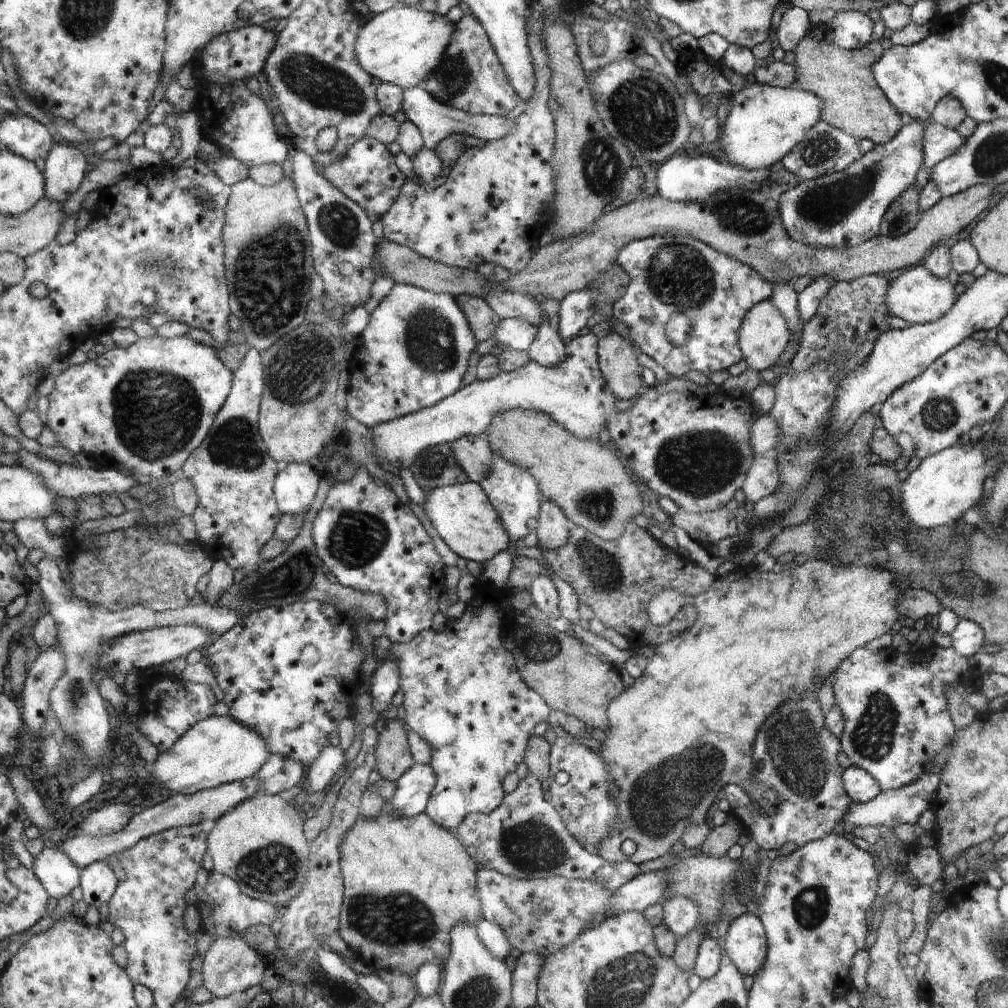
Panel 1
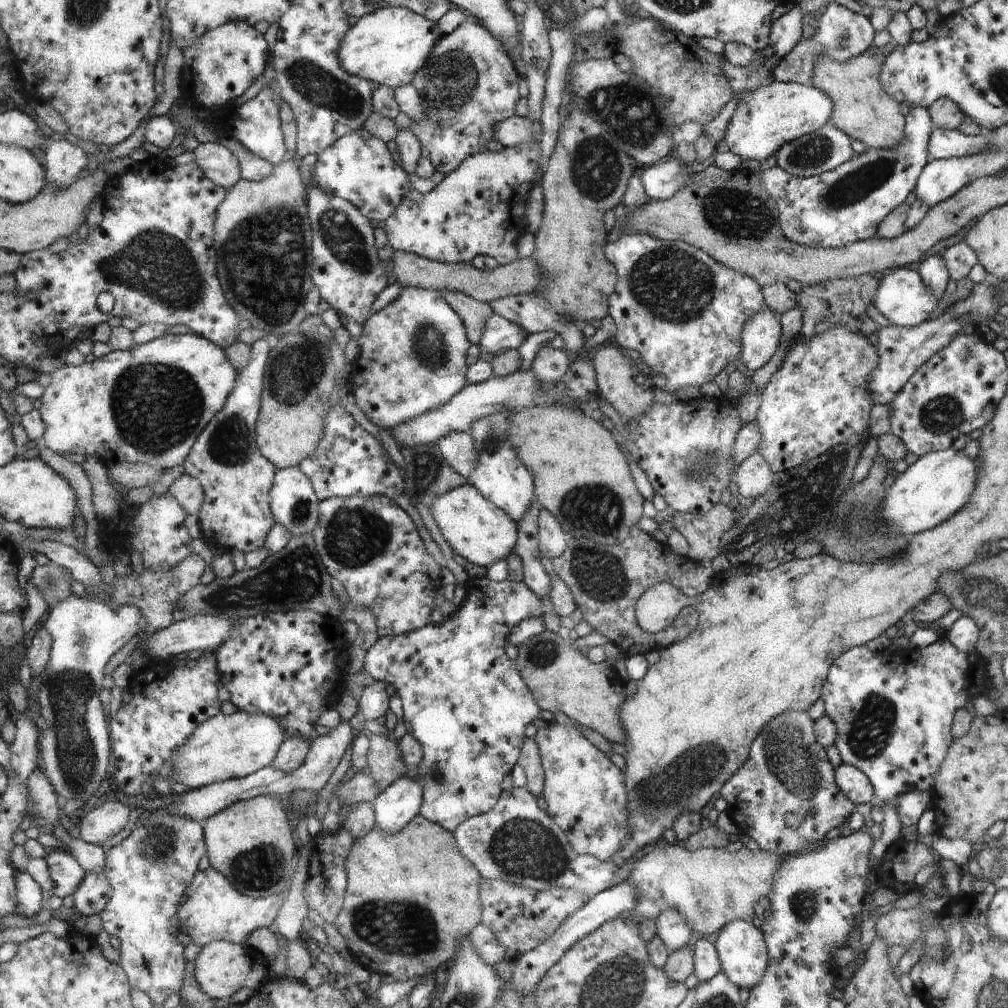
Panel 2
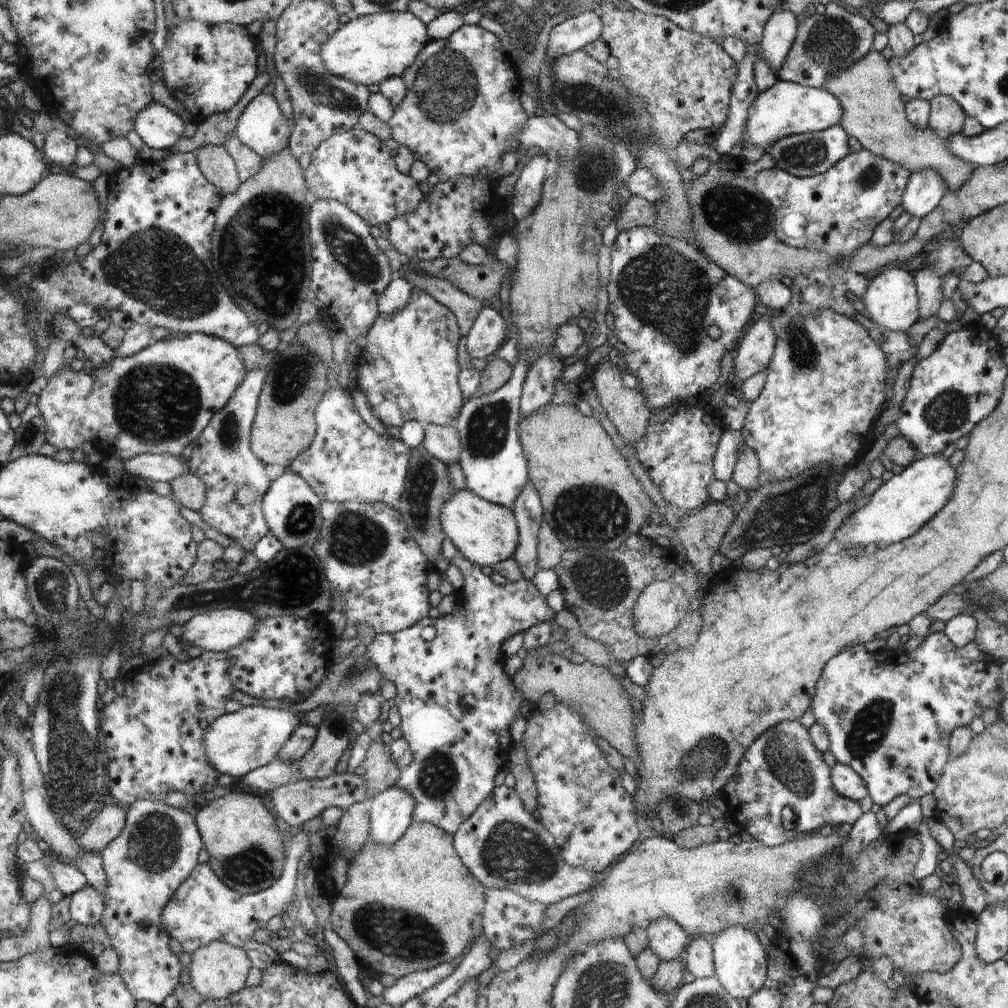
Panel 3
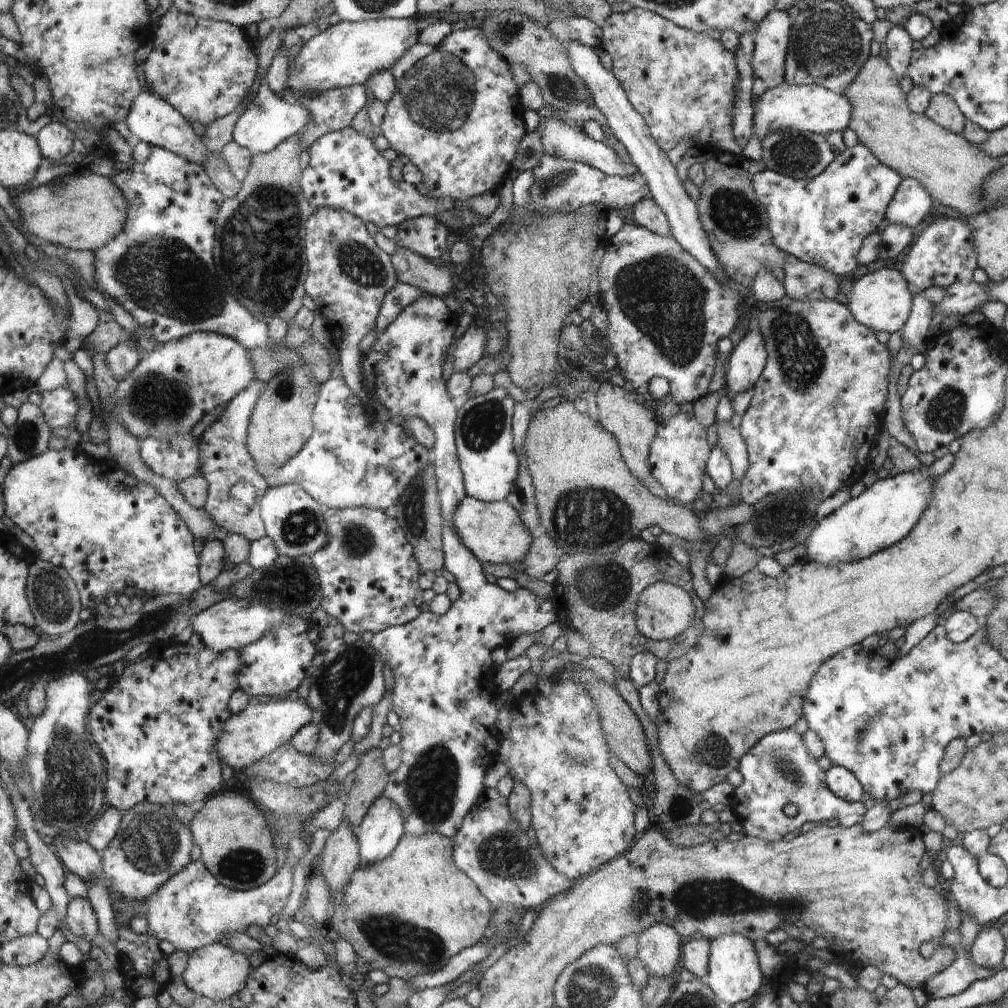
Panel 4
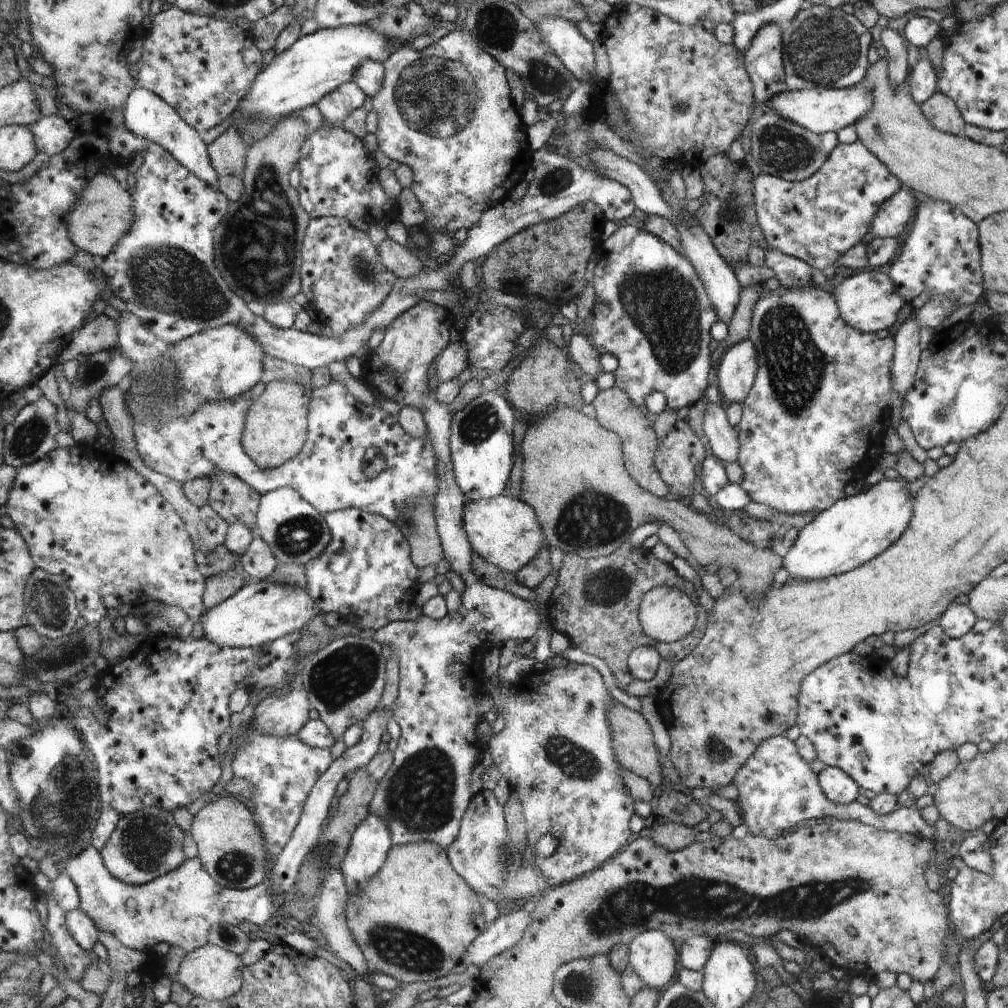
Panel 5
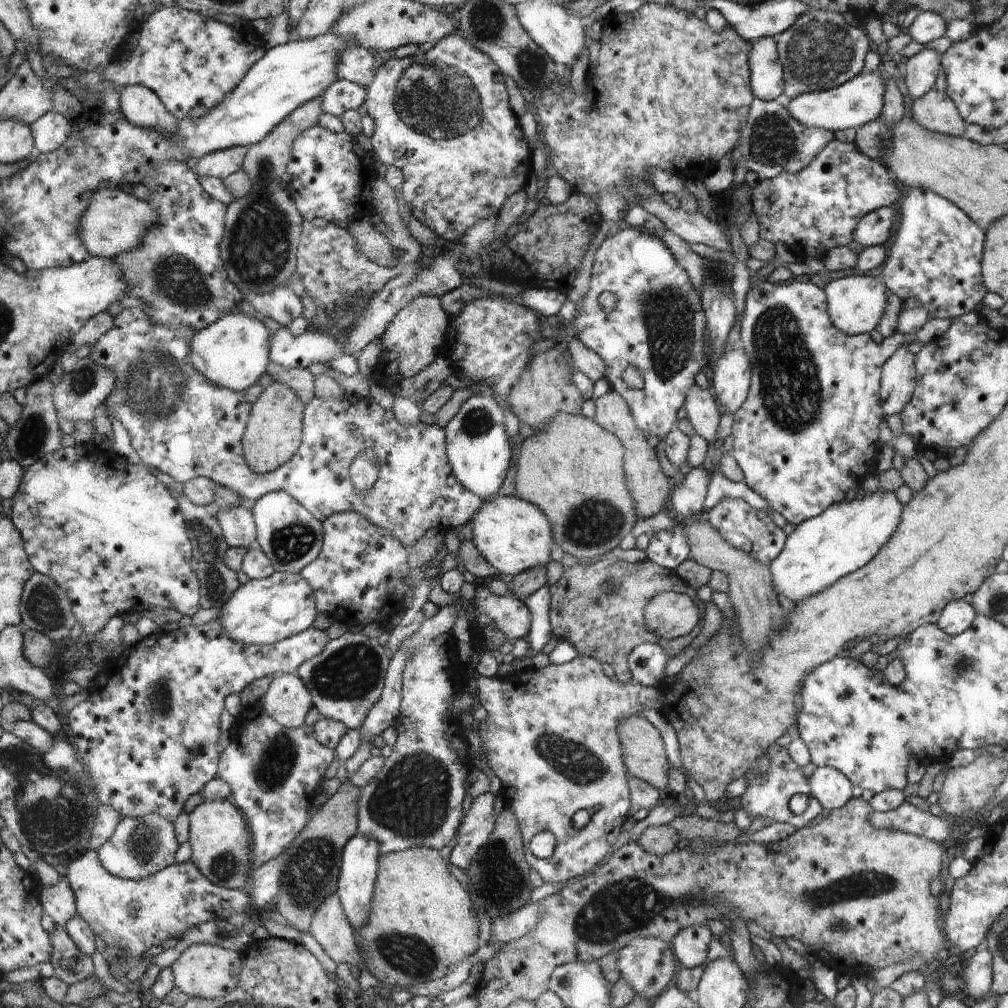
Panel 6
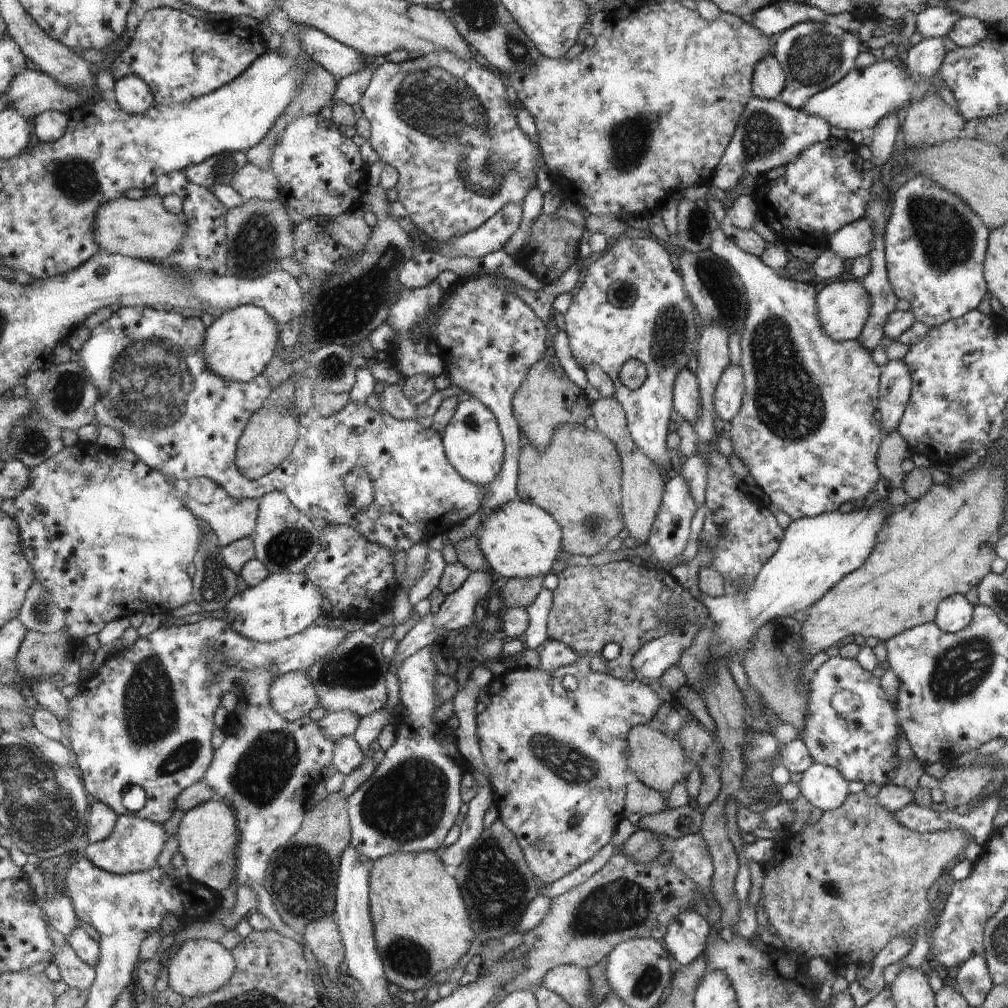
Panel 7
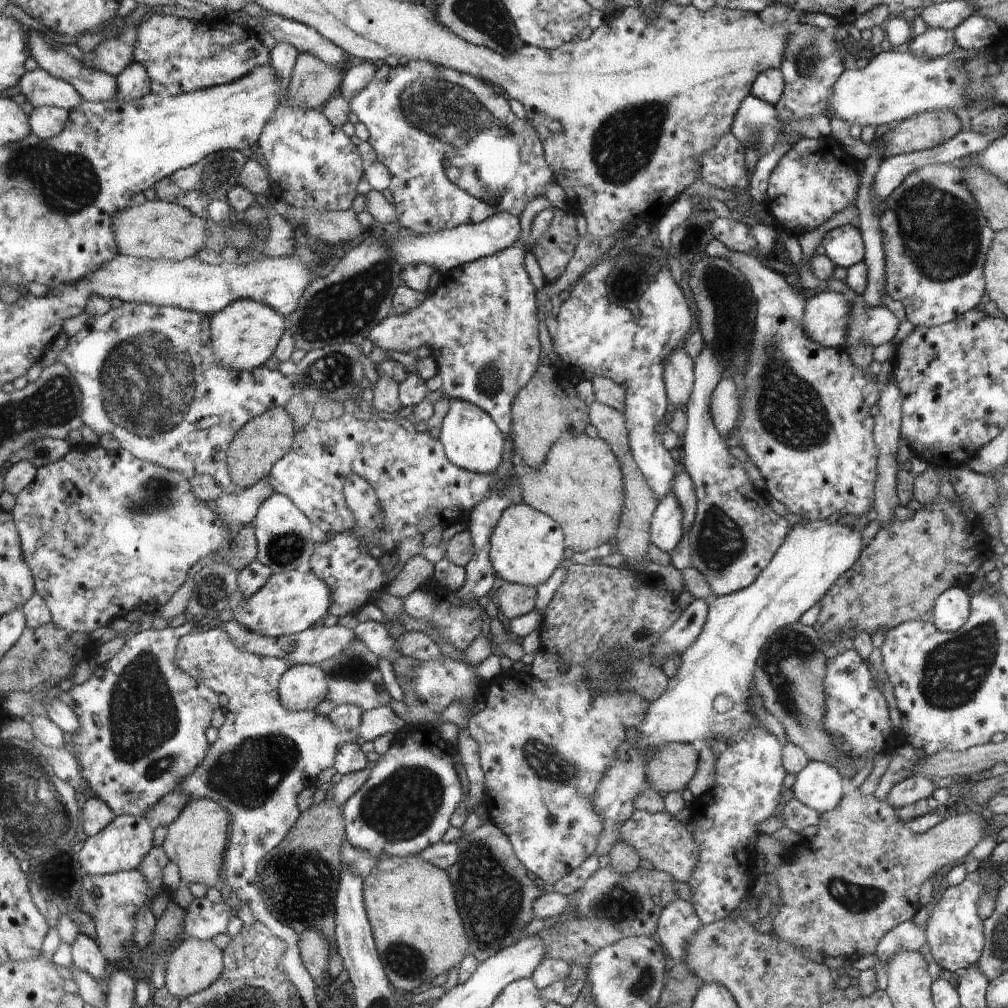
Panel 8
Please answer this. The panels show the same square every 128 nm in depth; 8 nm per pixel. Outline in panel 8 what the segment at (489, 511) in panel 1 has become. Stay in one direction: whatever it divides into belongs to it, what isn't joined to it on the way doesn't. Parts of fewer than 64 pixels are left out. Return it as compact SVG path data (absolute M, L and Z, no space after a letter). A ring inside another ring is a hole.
M512 503L500 515L499 522L491 534L489 559L495 574L504 578L508 583L518 583L531 587L537 587L539 584L546 582L559 567L562 554L564 554L566 534L562 534L562 529L563 527L547 513L540 512L539 509L532 508L531 505L526 503Z

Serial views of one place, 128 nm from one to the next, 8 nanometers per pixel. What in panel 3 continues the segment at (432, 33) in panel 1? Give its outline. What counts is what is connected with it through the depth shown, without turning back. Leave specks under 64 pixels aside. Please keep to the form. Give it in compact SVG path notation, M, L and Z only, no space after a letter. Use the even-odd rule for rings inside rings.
M410 11L380 12L364 17L352 16L352 20L324 44L320 56L328 72L354 84L370 86L384 83L392 76L402 77L429 42L427 26Z

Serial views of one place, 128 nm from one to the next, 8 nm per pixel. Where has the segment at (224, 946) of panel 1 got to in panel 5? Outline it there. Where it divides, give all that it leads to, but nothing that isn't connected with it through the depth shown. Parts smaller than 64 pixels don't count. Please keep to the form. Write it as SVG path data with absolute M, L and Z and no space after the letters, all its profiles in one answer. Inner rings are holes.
M209 944L187 956L181 967L180 981L195 996L210 1001L229 1000L232 996L237 995L243 987L242 960L236 952Z

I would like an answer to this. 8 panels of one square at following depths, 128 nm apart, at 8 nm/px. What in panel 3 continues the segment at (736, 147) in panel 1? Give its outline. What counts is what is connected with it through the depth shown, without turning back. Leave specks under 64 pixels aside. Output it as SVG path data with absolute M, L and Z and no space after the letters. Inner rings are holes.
M777 81L772 88L759 92L748 114L748 126L743 145L754 144L766 152L779 143L784 136L824 131L841 125L844 116L842 102L827 92L826 88L815 88L788 81Z

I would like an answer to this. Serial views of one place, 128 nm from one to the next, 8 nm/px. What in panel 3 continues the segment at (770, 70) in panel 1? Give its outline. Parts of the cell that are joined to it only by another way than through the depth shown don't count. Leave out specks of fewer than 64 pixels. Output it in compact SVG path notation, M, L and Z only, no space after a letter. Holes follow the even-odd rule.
M836 2L824 3L821 12L815 14L811 11L800 22L798 38L783 67L778 71L777 79L824 89L832 76L850 70L856 62L869 54L876 32L868 22L866 12L856 14Z

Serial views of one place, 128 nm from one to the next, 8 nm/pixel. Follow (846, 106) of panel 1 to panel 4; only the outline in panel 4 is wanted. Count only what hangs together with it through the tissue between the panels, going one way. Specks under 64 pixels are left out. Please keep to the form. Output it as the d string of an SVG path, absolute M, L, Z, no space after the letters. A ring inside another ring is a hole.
M878 56L868 60L844 94L855 108L849 128L856 133L859 143L866 145L887 168L894 169L902 178L919 181L934 200L957 210L964 217L976 216L980 212L986 212L990 207L997 206L988 204L985 197L989 179L1003 168L998 158L965 140L961 134L956 135L941 128L924 114L915 114L911 106L906 104L906 96L900 90L898 78L891 66L886 64L886 60Z

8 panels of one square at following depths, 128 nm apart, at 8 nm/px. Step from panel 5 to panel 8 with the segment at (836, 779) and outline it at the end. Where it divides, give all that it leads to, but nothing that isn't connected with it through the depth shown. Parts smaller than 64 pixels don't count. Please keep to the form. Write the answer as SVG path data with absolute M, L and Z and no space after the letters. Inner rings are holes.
M809 761L796 775L791 789L802 804L821 814L839 806L846 783L841 772L832 765L822 761Z

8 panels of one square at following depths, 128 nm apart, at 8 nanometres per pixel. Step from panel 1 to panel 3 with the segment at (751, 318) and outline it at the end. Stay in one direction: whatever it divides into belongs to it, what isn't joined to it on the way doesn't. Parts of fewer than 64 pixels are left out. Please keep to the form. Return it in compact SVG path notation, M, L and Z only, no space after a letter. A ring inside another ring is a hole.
M763 317L752 324L746 336L734 352L734 373L736 377L746 382L758 372L766 370L771 365L775 353L776 340L774 326Z

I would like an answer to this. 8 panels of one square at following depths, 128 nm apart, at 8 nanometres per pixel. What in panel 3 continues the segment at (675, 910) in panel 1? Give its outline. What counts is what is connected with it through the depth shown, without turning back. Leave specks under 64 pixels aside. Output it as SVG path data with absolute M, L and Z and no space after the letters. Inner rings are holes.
M664 916L646 929L648 947L660 961L681 960L680 954L686 948L686 934L680 928L672 918Z

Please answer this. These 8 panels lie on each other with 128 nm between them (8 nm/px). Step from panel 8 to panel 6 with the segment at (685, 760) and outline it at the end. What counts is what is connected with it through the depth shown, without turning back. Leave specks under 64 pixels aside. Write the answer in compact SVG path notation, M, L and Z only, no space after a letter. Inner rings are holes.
M632 715L620 724L627 772L662 790L669 784L670 762L658 729L640 715Z

